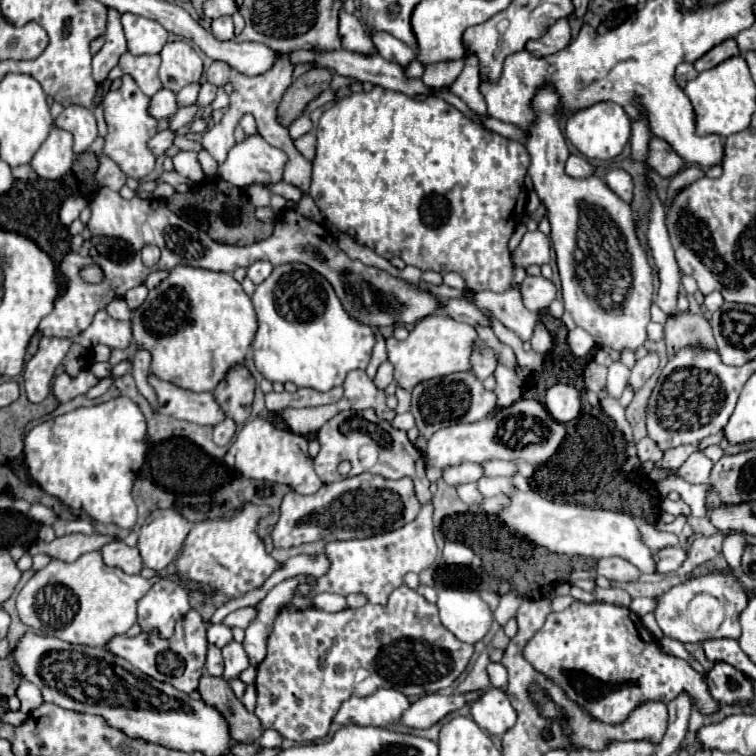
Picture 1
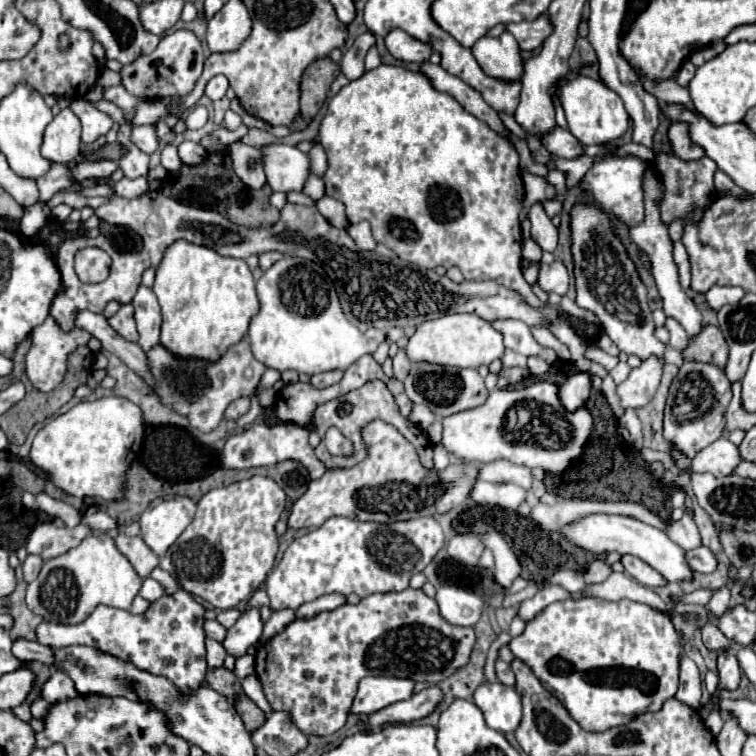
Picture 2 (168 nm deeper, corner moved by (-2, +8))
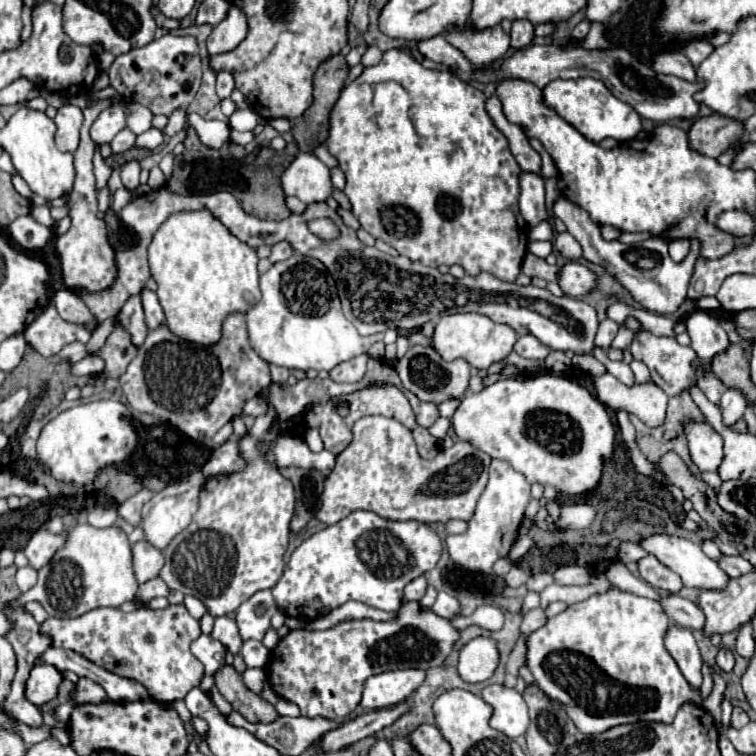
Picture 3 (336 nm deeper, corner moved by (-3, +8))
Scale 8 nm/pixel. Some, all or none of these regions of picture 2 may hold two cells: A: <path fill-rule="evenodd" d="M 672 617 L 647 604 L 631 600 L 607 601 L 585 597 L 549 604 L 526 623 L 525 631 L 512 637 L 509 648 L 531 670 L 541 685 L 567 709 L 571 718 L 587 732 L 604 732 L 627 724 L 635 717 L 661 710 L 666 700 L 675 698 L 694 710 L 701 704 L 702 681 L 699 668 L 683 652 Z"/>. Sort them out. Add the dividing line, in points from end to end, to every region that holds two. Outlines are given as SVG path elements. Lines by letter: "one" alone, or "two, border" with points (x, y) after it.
A: two, border (683, 652), (678, 657), (679, 683), (674, 696)

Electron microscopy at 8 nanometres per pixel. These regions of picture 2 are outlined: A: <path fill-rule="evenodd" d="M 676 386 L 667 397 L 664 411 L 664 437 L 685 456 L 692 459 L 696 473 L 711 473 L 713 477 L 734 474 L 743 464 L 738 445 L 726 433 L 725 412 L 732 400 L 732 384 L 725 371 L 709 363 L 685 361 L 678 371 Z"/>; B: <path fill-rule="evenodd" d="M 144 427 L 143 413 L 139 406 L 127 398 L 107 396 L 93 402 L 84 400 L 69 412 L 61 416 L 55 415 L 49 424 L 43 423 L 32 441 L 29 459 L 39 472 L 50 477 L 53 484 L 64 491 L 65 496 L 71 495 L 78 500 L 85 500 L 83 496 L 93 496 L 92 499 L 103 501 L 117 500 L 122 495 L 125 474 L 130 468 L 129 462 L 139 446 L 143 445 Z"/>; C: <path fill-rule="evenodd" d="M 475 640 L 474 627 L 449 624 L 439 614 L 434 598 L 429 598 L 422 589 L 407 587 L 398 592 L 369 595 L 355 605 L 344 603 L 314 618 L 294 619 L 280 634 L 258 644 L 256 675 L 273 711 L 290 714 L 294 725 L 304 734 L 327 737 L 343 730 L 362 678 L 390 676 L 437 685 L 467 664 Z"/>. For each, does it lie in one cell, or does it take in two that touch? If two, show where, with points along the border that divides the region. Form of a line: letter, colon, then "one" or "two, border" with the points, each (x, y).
A: two, border (726, 435), (723, 434), (715, 441), (706, 445), (692, 459)
B: one
C: one

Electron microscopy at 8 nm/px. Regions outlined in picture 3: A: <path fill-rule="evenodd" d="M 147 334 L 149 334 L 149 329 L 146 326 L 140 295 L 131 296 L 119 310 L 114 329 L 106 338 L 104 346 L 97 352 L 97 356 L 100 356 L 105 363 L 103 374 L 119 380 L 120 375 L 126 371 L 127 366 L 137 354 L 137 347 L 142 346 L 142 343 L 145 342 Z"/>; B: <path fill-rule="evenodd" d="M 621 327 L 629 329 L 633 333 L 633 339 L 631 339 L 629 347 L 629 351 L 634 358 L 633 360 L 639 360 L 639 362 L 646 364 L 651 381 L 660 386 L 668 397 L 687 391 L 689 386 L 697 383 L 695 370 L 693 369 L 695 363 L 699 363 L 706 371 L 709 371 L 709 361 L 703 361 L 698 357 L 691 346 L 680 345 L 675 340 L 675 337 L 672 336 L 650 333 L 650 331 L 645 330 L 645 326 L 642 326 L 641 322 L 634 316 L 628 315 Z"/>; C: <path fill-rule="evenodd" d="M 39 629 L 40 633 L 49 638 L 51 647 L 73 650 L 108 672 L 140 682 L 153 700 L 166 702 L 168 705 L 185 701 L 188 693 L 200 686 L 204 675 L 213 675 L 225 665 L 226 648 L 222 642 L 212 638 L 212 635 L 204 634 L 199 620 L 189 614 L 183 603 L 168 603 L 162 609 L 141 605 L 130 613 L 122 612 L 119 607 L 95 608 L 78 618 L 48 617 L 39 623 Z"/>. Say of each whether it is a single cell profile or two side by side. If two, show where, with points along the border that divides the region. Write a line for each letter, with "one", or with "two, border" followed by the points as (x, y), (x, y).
A: two, border (116, 323), (129, 336), (130, 341), (136, 347)
B: one
C: two, border (202, 632), (190, 645), (190, 651), (202, 664), (205, 674)

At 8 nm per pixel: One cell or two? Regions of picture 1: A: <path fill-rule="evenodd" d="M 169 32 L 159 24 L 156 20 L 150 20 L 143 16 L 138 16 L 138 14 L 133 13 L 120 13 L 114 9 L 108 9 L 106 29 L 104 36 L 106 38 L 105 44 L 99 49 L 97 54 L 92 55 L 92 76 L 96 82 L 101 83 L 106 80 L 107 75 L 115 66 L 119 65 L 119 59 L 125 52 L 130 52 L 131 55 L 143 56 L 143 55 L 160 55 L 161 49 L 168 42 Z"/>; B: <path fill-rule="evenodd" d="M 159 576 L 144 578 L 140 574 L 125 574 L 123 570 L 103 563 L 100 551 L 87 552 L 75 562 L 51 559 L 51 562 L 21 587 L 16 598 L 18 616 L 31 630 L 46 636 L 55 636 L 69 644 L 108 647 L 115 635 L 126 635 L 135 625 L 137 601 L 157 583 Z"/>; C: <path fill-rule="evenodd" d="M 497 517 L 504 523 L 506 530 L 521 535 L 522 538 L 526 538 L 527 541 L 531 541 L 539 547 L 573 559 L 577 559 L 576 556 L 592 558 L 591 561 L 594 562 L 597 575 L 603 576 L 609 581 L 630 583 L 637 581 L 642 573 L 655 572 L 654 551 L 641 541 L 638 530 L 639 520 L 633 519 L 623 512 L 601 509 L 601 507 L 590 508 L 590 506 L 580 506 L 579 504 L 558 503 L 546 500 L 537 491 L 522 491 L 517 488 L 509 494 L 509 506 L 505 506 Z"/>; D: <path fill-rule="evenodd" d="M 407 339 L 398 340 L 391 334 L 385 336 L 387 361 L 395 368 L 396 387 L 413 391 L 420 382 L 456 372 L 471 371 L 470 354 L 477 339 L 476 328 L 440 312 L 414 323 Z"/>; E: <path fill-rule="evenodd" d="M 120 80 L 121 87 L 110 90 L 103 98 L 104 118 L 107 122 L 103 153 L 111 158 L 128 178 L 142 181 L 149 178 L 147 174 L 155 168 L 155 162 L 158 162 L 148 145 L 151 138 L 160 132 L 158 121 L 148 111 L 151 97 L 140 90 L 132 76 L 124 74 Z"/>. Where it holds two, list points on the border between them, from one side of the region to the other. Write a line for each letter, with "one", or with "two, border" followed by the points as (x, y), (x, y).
A: two, border (120, 13), (119, 22), (128, 50)
B: one
C: two, border (594, 562), (599, 557), (618, 555), (630, 561), (642, 572)
D: one
E: one

